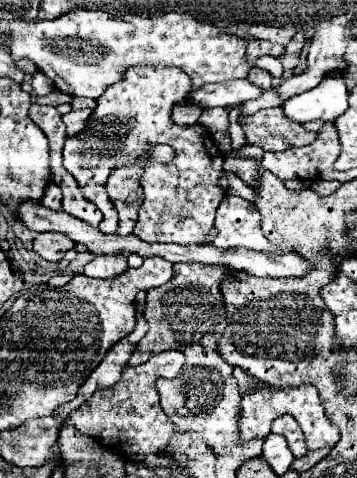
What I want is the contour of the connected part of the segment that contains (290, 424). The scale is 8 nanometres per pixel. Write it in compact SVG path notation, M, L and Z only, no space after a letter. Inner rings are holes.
M281 415L271 423L271 433L279 433L287 439L289 449L295 457L303 457L307 453L307 445L305 445L305 437L303 431L299 427L299 423L291 417L291 415Z

